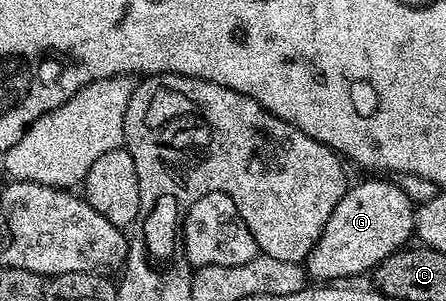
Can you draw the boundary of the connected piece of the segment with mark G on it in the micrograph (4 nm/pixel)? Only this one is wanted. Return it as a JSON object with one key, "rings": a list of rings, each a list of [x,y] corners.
{"rings":[[[363,181],[360,185],[352,184],[343,198],[337,203],[329,223],[321,231],[317,243],[307,256],[305,268],[307,276],[315,283],[339,283],[342,277],[355,277],[358,273],[370,274],[376,265],[381,264],[390,253],[395,253],[412,240],[415,232],[416,202],[393,181]]]}

